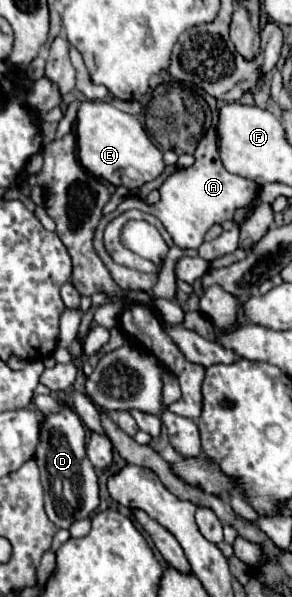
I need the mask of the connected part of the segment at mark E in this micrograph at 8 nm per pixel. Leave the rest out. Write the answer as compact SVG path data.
M86 100L80 104L76 118L76 140L82 166L90 174L114 186L126 186L128 190L136 190L142 184L158 178L166 168L162 160L162 150L152 144L138 118L114 108L110 102Z

